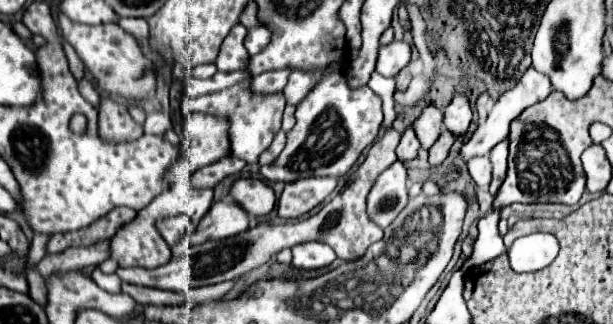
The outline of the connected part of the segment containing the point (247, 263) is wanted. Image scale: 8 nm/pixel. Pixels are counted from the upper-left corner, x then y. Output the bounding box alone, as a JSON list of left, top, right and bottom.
[116,128,400,292]

